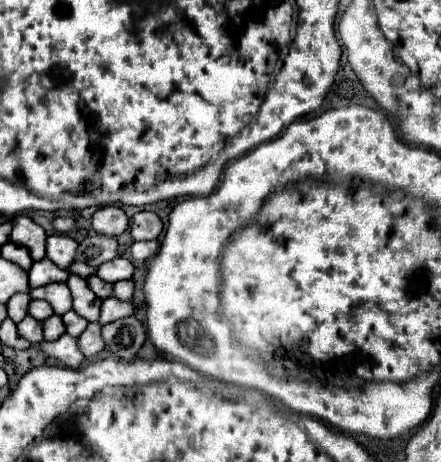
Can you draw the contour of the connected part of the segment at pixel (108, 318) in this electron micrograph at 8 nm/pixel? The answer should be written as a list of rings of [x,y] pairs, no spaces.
[[[110,296],[110,298],[106,298],[106,300],[102,302],[100,324],[108,324],[108,322],[114,322],[114,320],[132,316],[134,310],[136,310],[136,306],[134,306],[132,302],[124,302],[124,300],[118,300],[118,298]]]

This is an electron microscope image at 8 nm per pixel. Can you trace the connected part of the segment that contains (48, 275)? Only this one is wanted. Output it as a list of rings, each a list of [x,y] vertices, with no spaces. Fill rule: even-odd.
[[[48,258],[34,262],[28,272],[28,284],[32,290],[44,284],[52,284],[52,282],[66,282],[66,278],[68,278],[68,270],[60,270],[58,266],[52,266]]]

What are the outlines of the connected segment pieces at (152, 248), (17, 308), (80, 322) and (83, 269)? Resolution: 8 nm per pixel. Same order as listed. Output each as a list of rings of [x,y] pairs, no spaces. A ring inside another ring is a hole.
[[[134,242],[132,244],[132,258],[134,260],[148,260],[158,252],[158,242]]]
[[[20,292],[20,294],[14,294],[10,300],[8,300],[8,304],[6,304],[6,308],[8,308],[8,318],[12,318],[16,324],[28,314],[28,304],[30,304],[30,294],[28,292]]]
[[[68,310],[68,312],[62,316],[62,320],[64,320],[64,326],[66,326],[66,332],[72,334],[74,338],[78,338],[78,336],[84,332],[84,328],[88,326],[88,320],[82,318],[82,316],[78,316],[74,310]]]
[[[74,261],[68,269],[70,273],[78,274],[83,278],[87,278],[96,274],[97,269],[90,266],[86,262]]]

